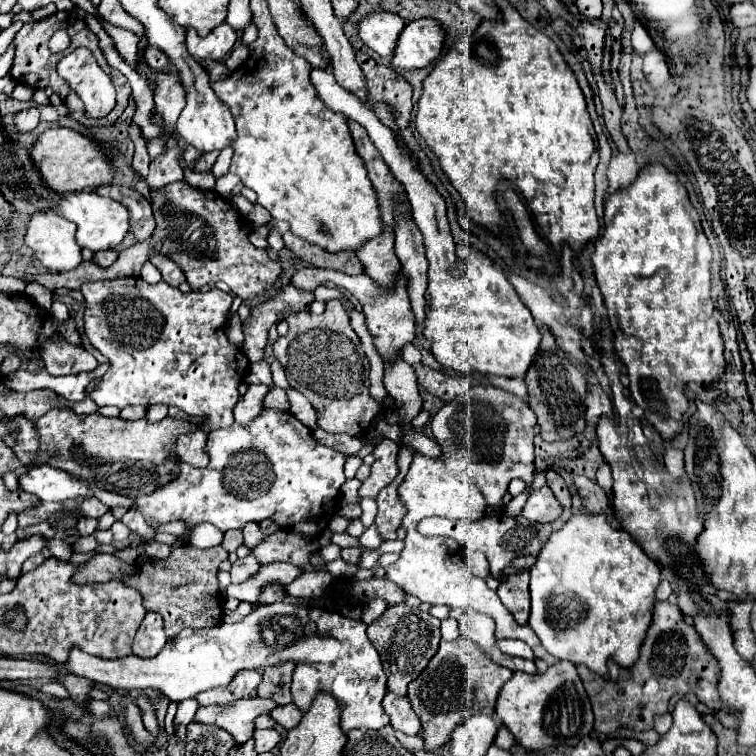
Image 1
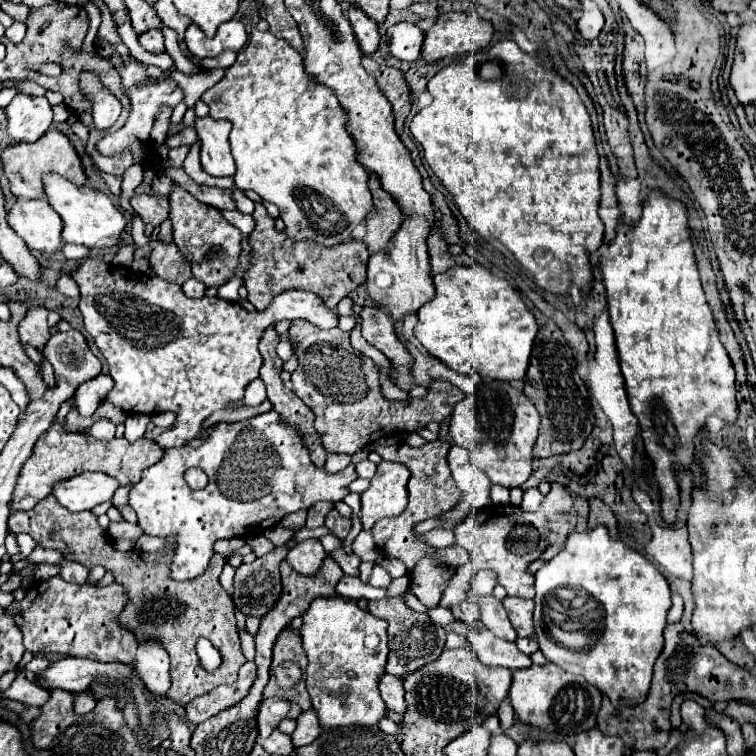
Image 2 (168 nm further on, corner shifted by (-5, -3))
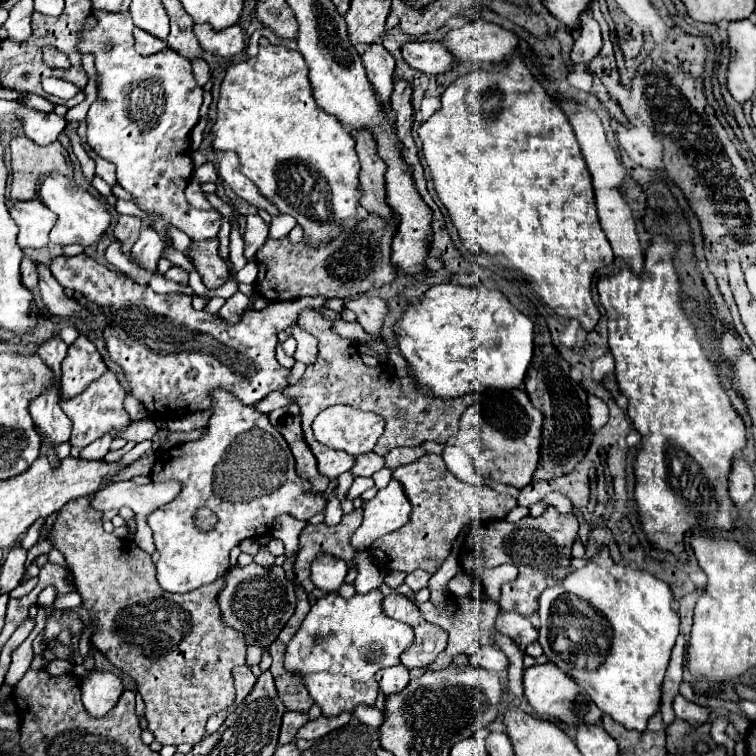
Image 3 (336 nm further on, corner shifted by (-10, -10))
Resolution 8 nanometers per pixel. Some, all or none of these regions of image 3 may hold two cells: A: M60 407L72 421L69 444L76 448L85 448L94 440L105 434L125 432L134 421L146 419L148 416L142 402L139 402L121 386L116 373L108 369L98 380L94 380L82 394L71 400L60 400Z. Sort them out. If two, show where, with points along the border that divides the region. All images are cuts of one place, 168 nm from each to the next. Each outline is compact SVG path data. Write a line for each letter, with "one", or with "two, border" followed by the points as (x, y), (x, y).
A: two, border (127, 393), (123, 397), (122, 404), (132, 422)

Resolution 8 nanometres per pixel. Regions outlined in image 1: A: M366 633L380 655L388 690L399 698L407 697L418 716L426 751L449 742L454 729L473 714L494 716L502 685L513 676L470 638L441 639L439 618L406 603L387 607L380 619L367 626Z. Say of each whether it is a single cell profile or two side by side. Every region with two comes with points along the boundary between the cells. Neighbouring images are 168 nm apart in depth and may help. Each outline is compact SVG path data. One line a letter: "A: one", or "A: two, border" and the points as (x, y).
A: two, border (441, 639), (437, 650), (425, 665), (425, 668), (406, 687), (407, 696)

